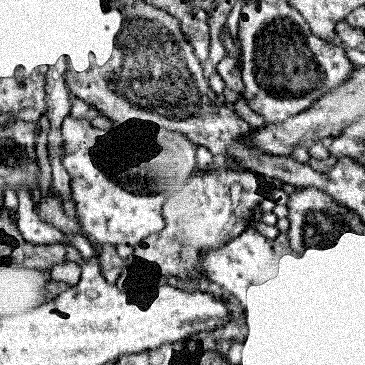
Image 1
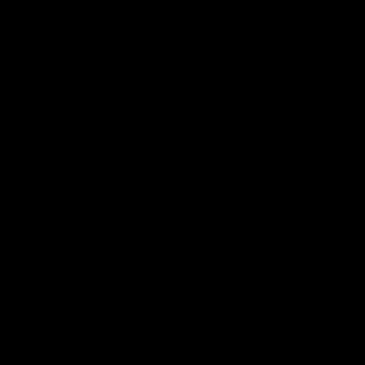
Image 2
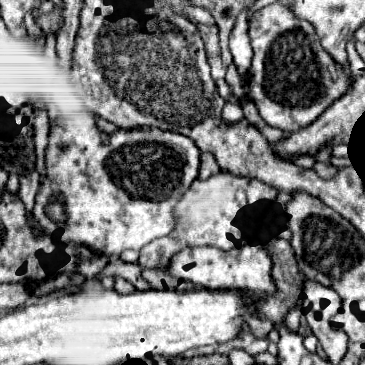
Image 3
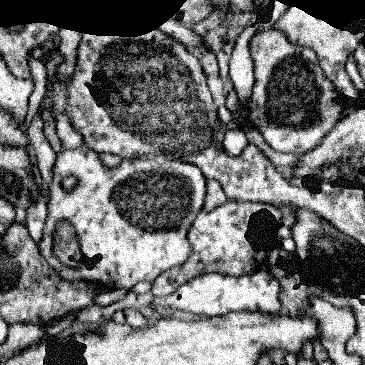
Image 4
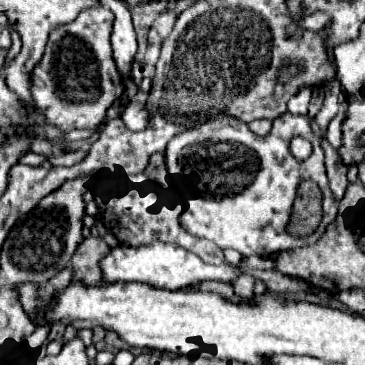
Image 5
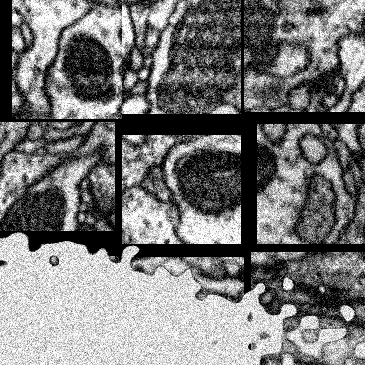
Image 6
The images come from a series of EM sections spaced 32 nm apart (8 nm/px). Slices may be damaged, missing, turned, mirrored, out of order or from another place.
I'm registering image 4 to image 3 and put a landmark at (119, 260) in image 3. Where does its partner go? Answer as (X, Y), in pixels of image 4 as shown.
(131, 292)

